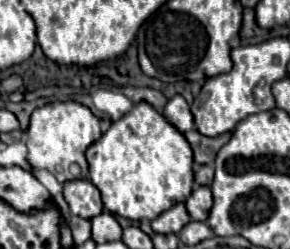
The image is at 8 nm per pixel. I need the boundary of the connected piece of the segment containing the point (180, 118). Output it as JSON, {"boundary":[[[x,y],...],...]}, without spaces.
{"boundary":[[[174,95],[166,107],[164,107],[164,117],[180,131],[180,133],[186,133],[194,127],[194,121],[192,121],[192,113],[190,113],[190,105],[186,103],[186,99],[182,95]]]}

